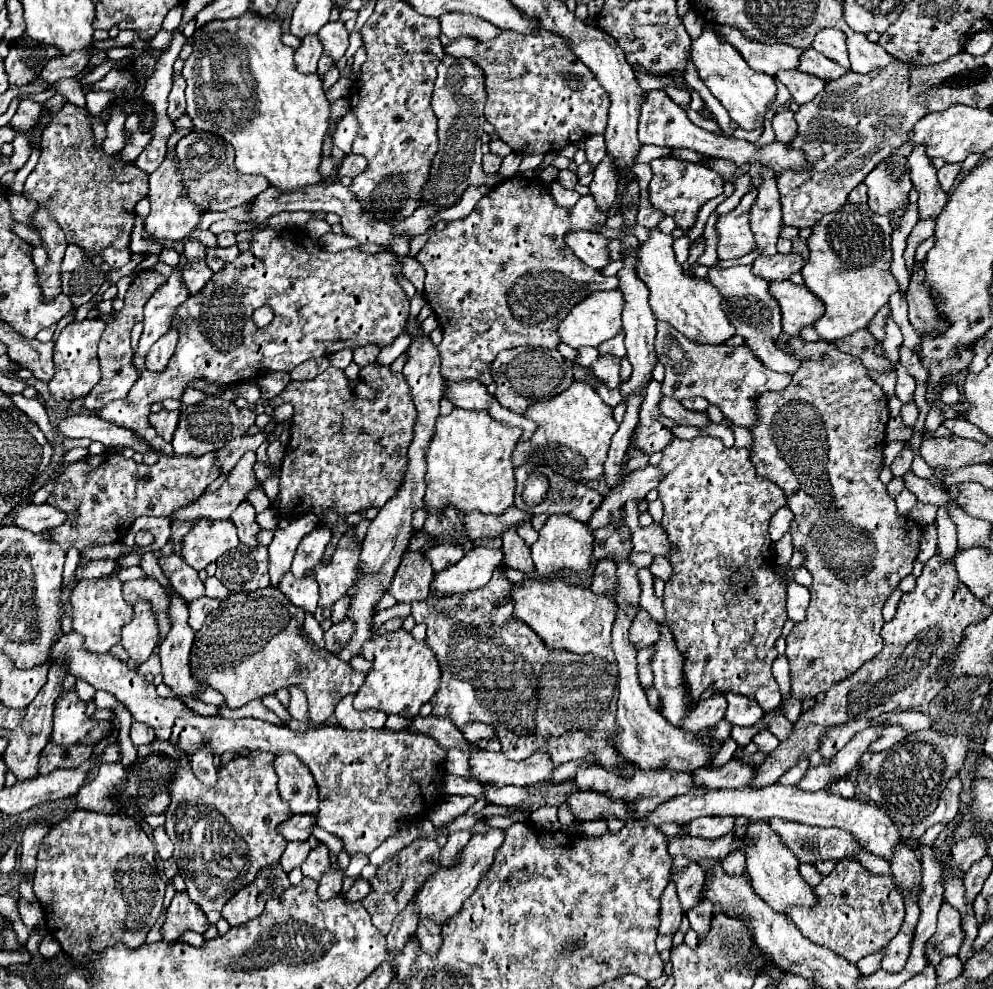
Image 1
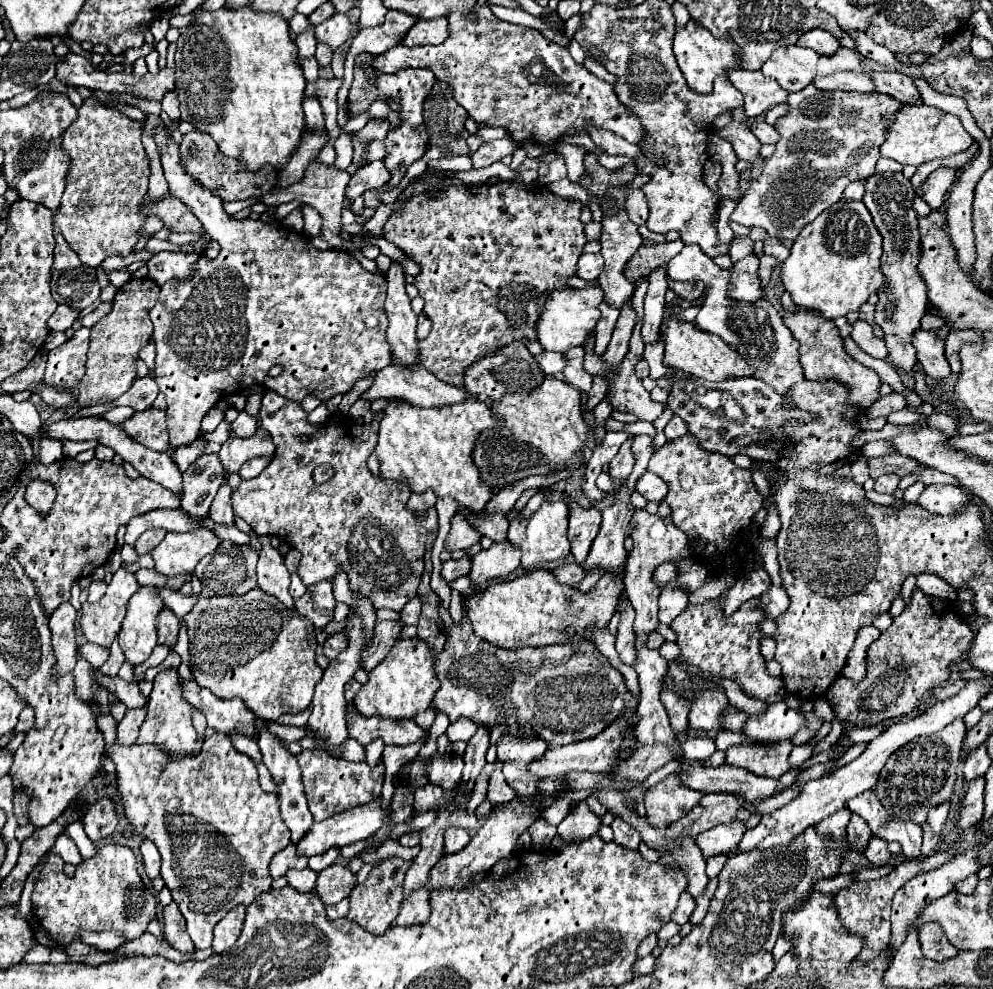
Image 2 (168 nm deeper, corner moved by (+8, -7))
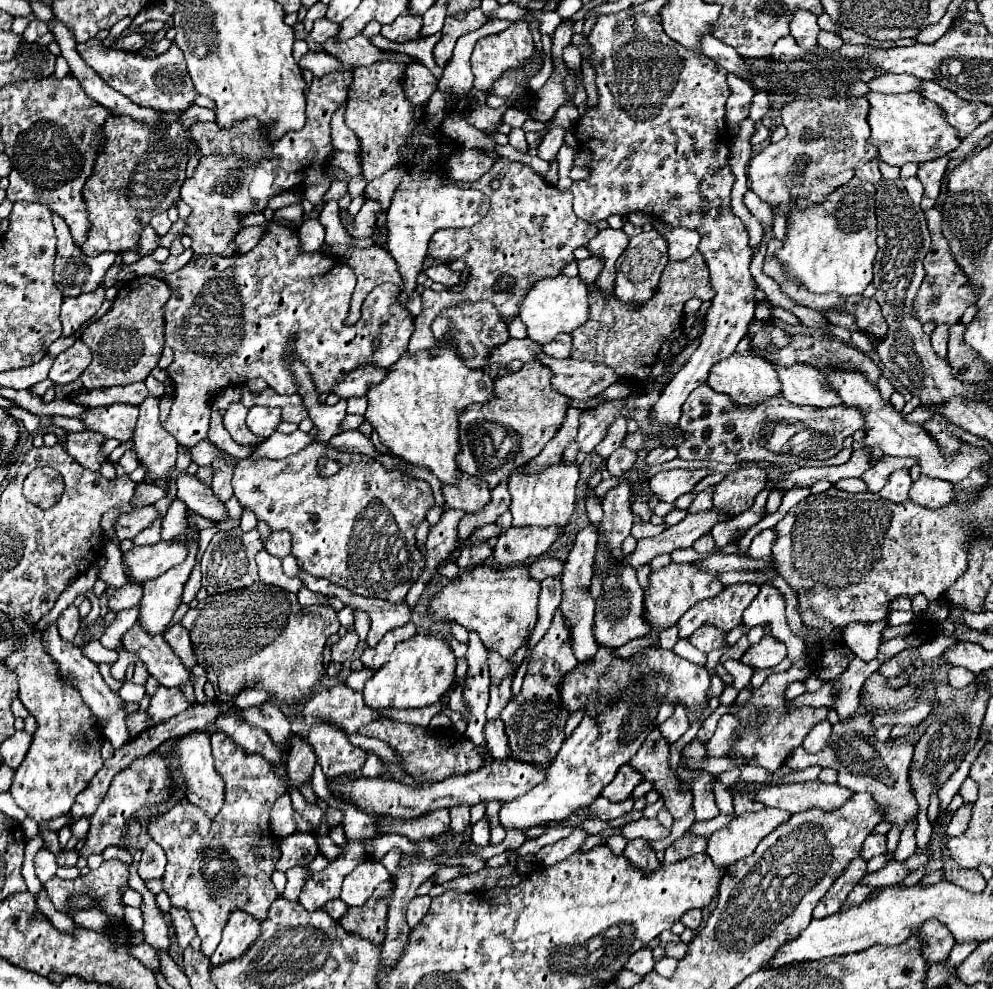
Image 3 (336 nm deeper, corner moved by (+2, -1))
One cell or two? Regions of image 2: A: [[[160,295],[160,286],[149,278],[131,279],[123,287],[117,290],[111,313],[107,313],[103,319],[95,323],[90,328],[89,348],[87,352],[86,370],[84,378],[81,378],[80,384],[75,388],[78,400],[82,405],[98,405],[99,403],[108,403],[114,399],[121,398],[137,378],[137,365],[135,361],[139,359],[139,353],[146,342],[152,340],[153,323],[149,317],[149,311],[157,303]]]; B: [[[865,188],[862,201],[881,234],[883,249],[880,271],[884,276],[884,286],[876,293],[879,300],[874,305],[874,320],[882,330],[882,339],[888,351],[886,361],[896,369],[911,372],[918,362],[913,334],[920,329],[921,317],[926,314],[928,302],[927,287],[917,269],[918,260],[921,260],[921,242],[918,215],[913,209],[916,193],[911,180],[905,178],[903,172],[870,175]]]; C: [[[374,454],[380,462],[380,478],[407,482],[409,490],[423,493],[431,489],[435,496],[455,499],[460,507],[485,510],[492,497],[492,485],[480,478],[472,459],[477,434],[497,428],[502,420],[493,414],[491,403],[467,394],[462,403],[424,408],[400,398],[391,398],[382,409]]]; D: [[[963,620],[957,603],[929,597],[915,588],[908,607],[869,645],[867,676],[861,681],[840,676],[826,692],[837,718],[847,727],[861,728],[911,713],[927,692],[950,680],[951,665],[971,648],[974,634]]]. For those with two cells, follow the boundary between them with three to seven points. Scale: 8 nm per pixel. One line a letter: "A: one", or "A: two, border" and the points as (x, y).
A: one
B: one
C: one
D: one

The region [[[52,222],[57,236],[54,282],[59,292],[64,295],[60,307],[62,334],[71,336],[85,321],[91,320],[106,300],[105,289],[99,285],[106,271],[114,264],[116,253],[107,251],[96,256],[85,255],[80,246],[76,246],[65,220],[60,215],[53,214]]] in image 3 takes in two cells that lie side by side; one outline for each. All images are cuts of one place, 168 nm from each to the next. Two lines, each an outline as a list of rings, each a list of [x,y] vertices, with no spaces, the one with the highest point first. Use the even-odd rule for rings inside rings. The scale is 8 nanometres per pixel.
[[[53,214],[52,218],[55,234],[57,236],[56,258],[54,260],[54,282],[56,288],[64,297],[77,297],[83,293],[92,293],[99,289],[101,280],[106,271],[114,264],[116,253],[107,251],[96,256],[88,256],[76,246],[67,223],[60,215]]]
[[[99,289],[92,293],[83,293],[77,297],[64,297],[60,307],[60,321],[63,336],[71,336],[73,333],[99,311],[99,307],[105,301],[105,289]]]

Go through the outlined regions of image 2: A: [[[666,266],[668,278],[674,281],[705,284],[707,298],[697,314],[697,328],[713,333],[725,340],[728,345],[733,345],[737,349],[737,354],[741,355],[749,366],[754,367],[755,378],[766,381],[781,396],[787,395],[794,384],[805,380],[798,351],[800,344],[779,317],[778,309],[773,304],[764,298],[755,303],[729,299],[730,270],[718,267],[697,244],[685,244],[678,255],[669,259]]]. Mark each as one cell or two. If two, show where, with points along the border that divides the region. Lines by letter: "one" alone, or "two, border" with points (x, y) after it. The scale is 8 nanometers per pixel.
A: one

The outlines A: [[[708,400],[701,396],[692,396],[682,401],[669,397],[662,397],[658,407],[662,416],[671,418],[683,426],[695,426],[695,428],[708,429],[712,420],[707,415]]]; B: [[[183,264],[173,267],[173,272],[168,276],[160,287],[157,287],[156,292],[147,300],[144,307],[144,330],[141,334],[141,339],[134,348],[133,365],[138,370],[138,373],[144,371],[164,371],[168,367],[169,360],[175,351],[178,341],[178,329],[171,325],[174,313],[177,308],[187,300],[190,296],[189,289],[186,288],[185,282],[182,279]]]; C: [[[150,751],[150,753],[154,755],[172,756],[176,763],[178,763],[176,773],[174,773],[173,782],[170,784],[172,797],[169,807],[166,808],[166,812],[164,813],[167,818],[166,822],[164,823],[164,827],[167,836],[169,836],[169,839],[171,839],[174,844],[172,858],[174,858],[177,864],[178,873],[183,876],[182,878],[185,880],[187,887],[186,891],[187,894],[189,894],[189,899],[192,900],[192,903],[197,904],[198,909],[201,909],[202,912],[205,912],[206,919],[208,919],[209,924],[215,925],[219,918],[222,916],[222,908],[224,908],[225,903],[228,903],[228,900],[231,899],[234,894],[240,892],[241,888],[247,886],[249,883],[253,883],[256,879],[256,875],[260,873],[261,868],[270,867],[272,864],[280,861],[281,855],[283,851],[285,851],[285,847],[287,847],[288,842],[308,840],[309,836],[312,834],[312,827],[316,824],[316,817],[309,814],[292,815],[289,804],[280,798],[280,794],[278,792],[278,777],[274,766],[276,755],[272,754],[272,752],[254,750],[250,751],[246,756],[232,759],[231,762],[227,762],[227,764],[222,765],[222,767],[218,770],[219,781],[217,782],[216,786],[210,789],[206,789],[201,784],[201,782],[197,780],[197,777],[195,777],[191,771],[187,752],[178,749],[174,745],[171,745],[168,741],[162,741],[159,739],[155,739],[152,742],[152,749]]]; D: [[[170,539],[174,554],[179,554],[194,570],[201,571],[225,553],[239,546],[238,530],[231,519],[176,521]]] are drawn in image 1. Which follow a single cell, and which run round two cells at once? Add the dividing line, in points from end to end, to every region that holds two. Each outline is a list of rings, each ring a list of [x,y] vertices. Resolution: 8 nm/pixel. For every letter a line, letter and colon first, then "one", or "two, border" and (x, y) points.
A: two, border (681, 401), (689, 409), (706, 411)
B: two, border (172, 325), (146, 353), (144, 358), (146, 370)
C: two, border (292, 815), (276, 828), (287, 843)
D: two, border (198, 519), (181, 539), (180, 555)

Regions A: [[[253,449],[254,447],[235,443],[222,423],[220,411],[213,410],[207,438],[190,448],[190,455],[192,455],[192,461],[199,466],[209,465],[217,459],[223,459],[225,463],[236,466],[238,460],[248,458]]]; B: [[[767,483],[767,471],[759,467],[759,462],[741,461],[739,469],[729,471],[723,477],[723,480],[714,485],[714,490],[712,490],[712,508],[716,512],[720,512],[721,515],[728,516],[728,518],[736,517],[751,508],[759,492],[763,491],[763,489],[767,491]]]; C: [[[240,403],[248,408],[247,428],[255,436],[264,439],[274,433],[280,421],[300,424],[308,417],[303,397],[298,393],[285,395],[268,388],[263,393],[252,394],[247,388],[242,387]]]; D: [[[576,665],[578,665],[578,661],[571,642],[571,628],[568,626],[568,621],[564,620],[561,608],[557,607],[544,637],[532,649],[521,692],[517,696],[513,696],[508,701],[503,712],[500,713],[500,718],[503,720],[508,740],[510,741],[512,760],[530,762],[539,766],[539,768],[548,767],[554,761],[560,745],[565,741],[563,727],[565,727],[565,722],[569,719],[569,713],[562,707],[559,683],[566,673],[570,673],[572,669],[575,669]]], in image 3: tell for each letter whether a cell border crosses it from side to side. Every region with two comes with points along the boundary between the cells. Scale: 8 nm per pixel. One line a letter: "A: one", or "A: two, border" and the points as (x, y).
A: two, border (207, 438), (223, 449), (238, 459)
B: one
C: two, border (248, 408), (254, 404), (277, 407), (282, 419)
D: one

